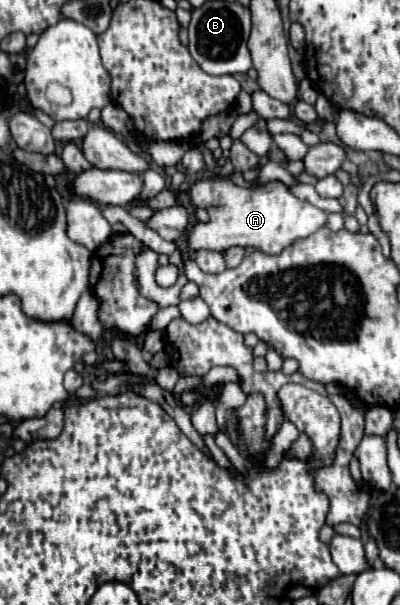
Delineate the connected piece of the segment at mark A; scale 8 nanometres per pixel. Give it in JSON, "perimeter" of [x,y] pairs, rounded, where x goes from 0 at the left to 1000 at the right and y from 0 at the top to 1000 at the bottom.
{"perimeter":[[[568,293],[503,296],[478,309],[478,329],[493,342],[518,345],[523,365],[488,369],[468,385],[473,415],[493,412],[533,412],[538,418],[558,418],[578,408],[628,408],[673,421],[703,418],[733,405],[733,398],[763,395],[783,388],[793,379],[813,375],[818,355],[813,349],[743,332],[738,322],[708,302],[668,302],[648,312],[618,312],[578,302]]]}

